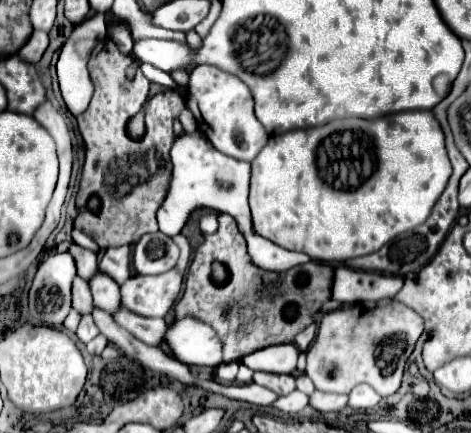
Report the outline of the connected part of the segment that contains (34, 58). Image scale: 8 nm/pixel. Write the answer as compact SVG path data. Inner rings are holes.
M34 31L26 45L18 51L22 59L28 59L28 63L38 63L48 47L48 33L46 31Z

